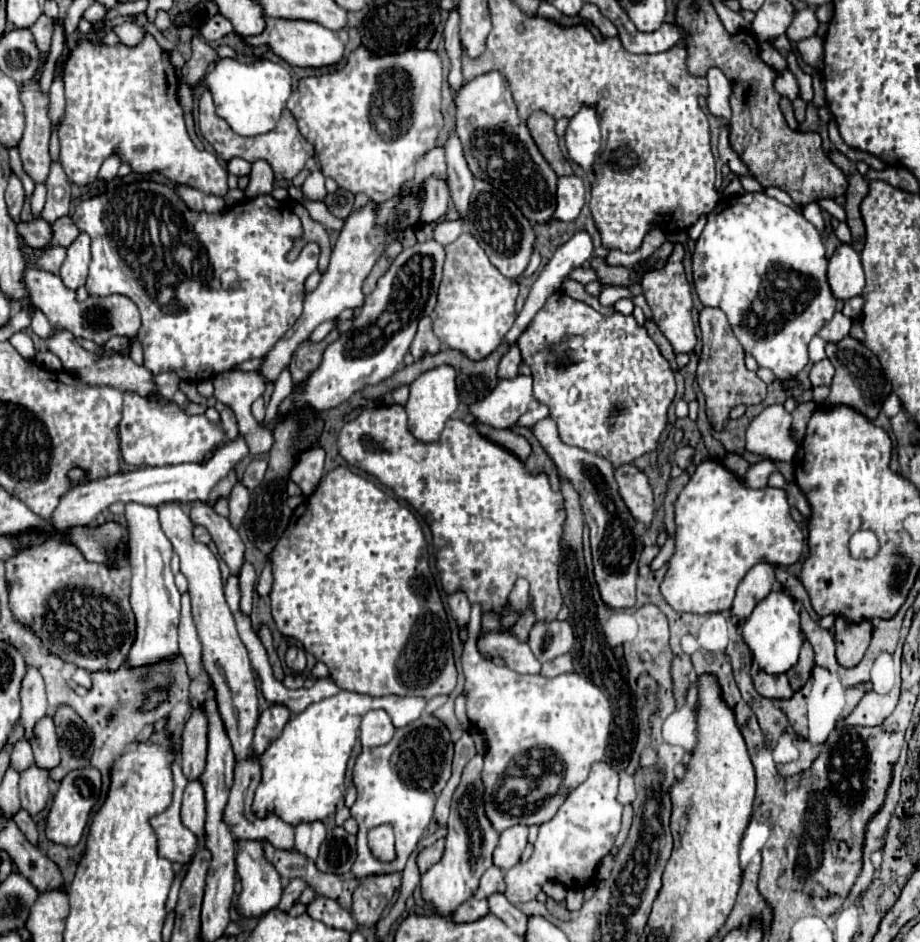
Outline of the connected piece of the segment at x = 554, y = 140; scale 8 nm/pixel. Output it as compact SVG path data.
M536 111L528 119L528 129L530 129L530 135L536 141L540 153L546 157L548 165L556 171L556 175L558 177L570 175L572 169L558 147L558 137L554 131L554 117L550 117L542 111Z

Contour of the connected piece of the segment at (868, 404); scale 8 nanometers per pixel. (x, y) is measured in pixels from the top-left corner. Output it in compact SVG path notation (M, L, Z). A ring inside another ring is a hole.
M852 337L842 339L838 345L828 343L826 353L830 355L829 359L835 368L830 395L828 395L826 403L828 405L850 405L854 411L858 411L864 417L868 417L870 421L874 421L882 409L882 403L892 393L892 385L886 381L880 361L868 349L868 363L866 363L866 347ZM836 353L838 353L838 359L834 356Z

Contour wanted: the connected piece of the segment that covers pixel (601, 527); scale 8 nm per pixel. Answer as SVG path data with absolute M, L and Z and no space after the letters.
M542 419L532 427L532 433L536 435L536 439L540 441L540 445L548 451L548 455L554 459L558 471L562 477L566 477L574 489L580 493L580 501L582 501L582 511L586 517L586 523L590 527L590 543L592 543L592 559L594 559L594 575L596 575L596 583L602 595L602 601L606 601L606 605L610 605L612 609L628 609L634 605L636 601L636 577L638 577L638 559L642 553L642 531L644 525L634 521L632 513L626 509L620 493L618 493L618 483L614 479L614 465L590 451L584 451L580 447L570 447L564 445L558 437L556 425L550 419Z

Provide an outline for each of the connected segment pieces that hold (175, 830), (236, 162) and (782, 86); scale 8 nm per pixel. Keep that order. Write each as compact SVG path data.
M178 759L172 763L172 777L174 777L174 799L164 813L150 819L150 825L158 839L160 857L178 863L188 863L196 847L196 835L190 829L186 829L180 821L180 801L188 781L182 775Z
M232 159L228 163L228 171L234 173L236 177L242 177L242 175L250 175L250 163L244 161L244 159Z
M790 69L778 73L778 79L776 79L774 87L776 87L776 91L778 91L782 97L788 97L790 101L794 101L794 99L800 95L798 81L796 81L796 77L794 77L794 73L792 73Z

